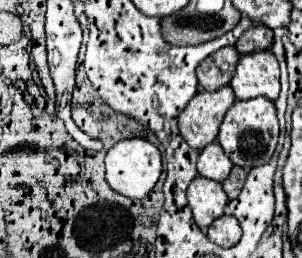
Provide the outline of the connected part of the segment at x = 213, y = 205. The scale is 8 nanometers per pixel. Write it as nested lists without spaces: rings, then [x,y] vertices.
[[[198,176],[188,186],[188,204],[192,208],[196,224],[200,228],[208,228],[216,218],[224,216],[224,206],[228,204],[228,196],[220,182]]]

